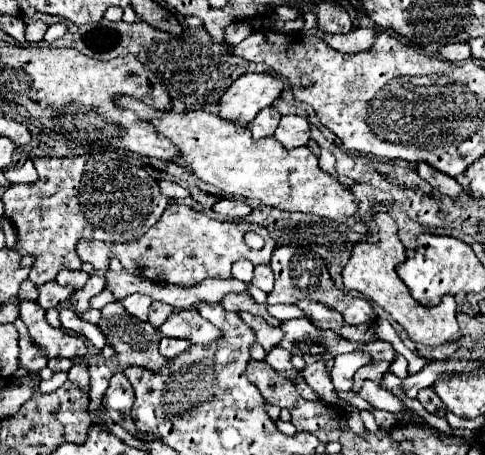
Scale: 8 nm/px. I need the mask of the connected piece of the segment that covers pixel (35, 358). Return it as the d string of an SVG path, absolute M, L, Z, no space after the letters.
M20 318L14 322L14 326L18 328L18 334L20 334L20 366L26 370L34 370L34 372L42 370L48 364L48 358L42 354L42 350L34 346L34 342L30 342L26 324Z

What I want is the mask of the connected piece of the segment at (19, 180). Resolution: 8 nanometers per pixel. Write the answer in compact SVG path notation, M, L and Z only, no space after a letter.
M26 160L24 166L20 166L20 168L10 168L10 170L6 170L4 176L6 176L12 184L32 184L32 182L38 182L38 174L36 174L36 168L34 168L32 160Z

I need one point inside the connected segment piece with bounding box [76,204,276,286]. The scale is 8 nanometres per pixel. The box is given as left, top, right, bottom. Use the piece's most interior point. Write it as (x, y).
(184, 247)

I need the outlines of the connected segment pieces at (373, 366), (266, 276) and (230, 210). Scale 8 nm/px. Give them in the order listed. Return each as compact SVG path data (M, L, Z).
M370 362L366 366L362 366L356 376L354 376L354 386L352 386L352 392L358 392L362 388L362 382L364 380L374 380L374 382L380 382L382 376L388 372L388 362Z
M256 266L254 268L254 278L252 284L264 292L270 292L274 288L274 274L270 266Z
M222 198L220 202L214 204L214 212L226 220L242 220L252 212L252 206L246 204L244 200L236 198Z

